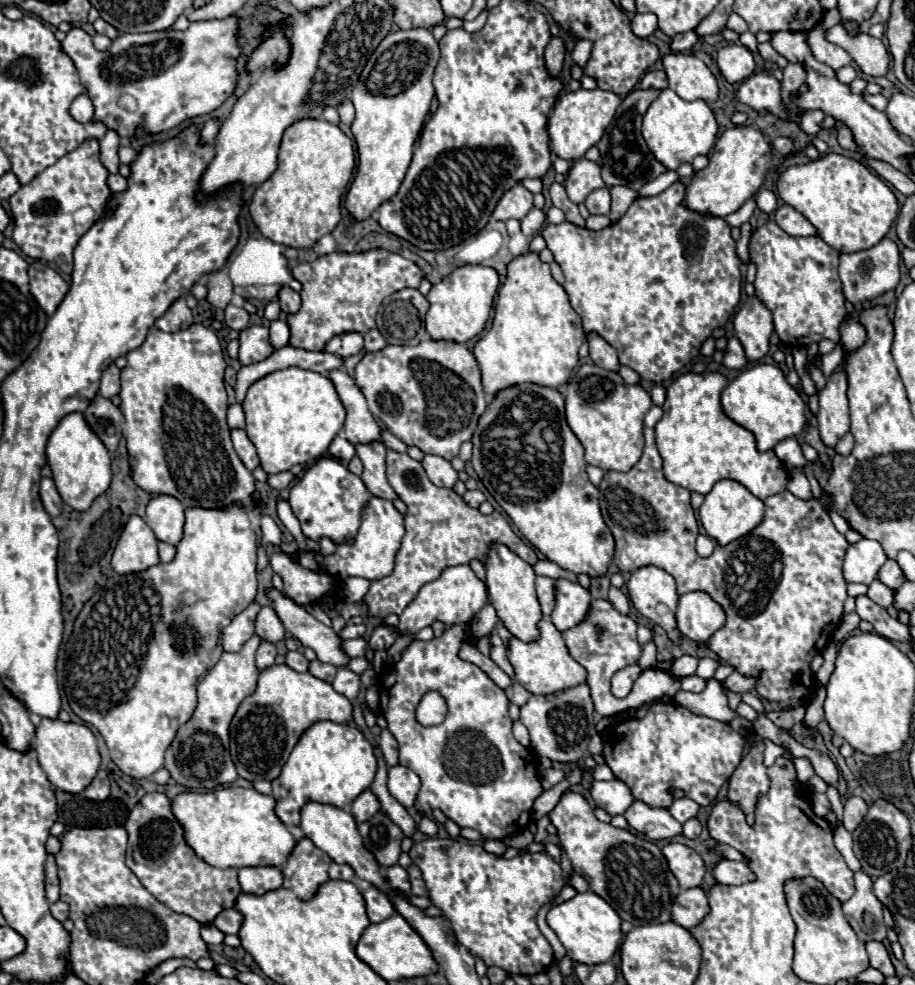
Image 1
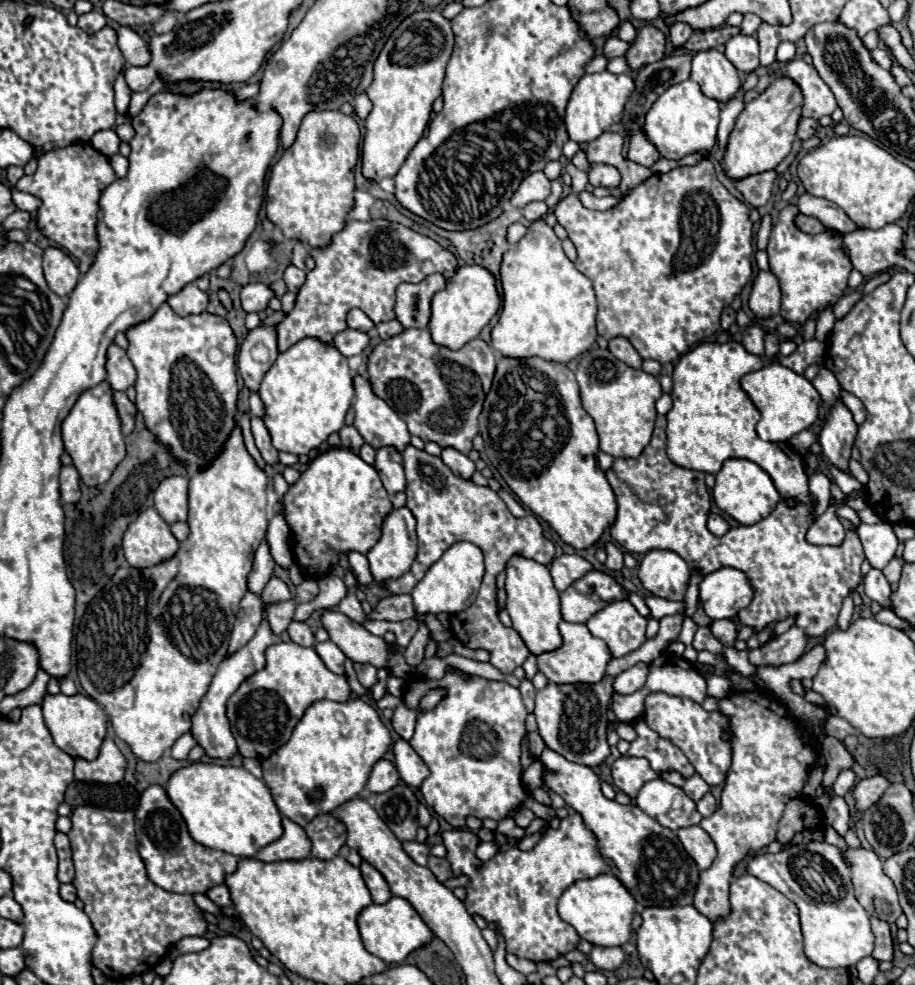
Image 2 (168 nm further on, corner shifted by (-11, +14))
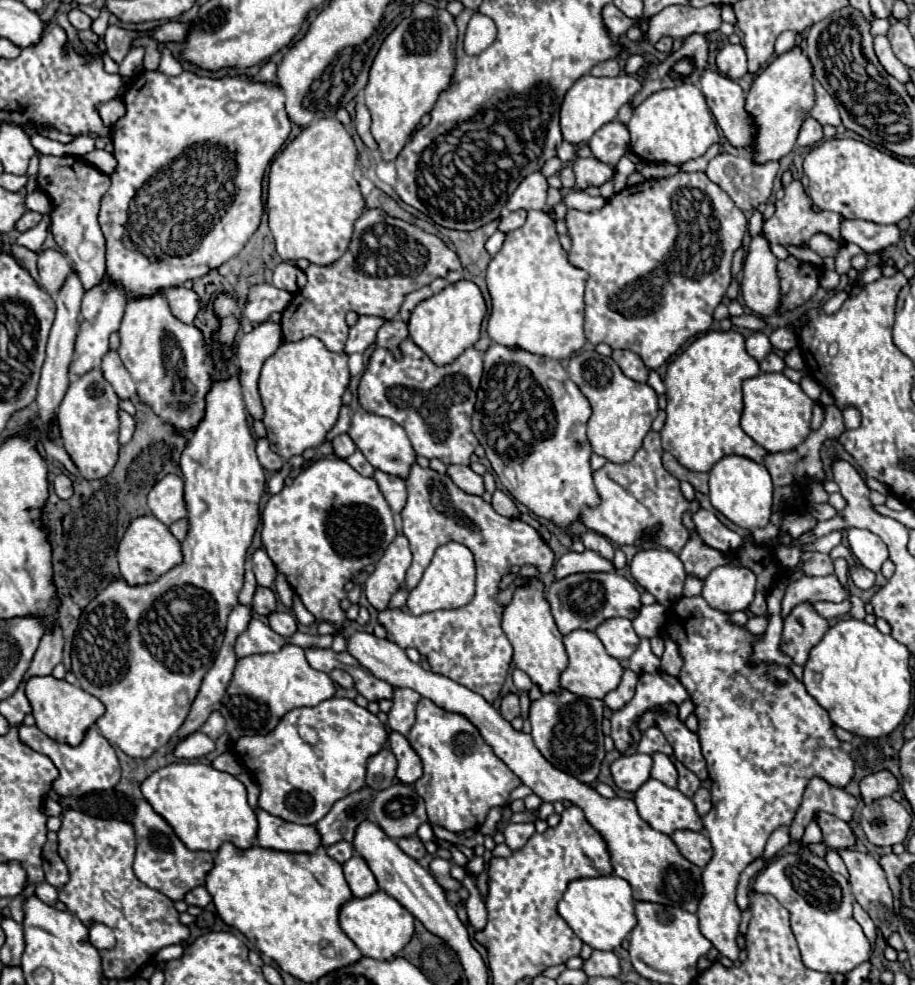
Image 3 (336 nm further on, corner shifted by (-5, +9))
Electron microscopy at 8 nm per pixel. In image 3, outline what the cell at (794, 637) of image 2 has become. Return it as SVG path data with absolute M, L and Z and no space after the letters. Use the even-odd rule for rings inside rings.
M809 603L797 605L785 619L781 653L791 657L793 663L805 665L811 647L815 647L827 631L827 621L819 617Z

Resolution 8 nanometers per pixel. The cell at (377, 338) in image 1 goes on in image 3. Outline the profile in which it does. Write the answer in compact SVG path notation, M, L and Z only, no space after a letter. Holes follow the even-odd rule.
M393 319L393 321L385 321L383 327L377 333L377 345L385 347L389 351L397 351L399 343L403 339L407 339L407 325L401 319Z

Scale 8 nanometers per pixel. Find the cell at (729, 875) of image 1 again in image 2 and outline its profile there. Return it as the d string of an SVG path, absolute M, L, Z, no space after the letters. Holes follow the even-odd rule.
M813 840L777 854L757 854L749 860L747 870L785 894L799 908L805 954L813 964L821 968L851 968L861 958L871 956L875 936L869 914L853 894L851 872L837 846Z

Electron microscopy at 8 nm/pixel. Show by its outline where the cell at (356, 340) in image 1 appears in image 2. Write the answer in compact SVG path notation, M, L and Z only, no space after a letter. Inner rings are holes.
M353 308L353 310L347 314L347 326L349 326L349 328L359 328L359 330L367 332L367 330L371 330L375 324L371 322L371 318L369 318L363 310Z

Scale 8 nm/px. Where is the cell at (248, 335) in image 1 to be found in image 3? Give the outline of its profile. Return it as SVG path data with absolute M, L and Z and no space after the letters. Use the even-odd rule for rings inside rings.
M367 209L355 221L351 243L341 259L323 267L307 267L307 285L299 295L293 295L293 301L283 311L283 341L299 341L313 335L329 351L341 353L349 333L345 323L349 311L393 321L407 293L429 285L435 277L445 277L447 271L461 271L461 263L457 253L439 237L393 219L381 209Z

